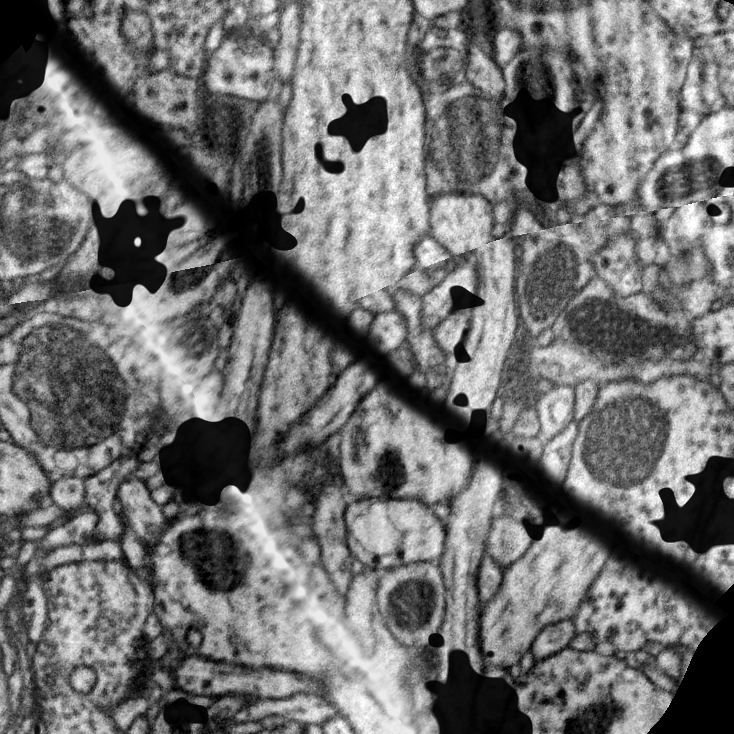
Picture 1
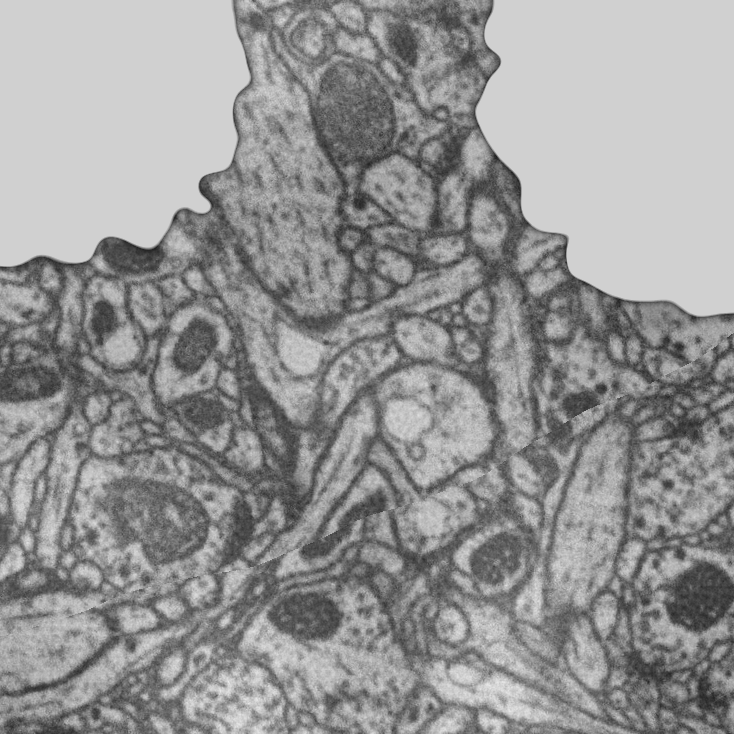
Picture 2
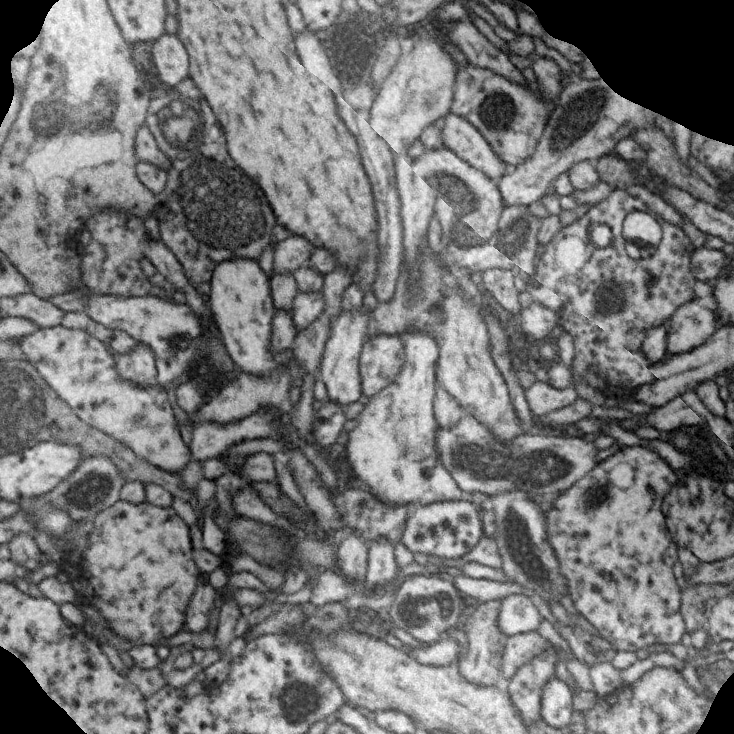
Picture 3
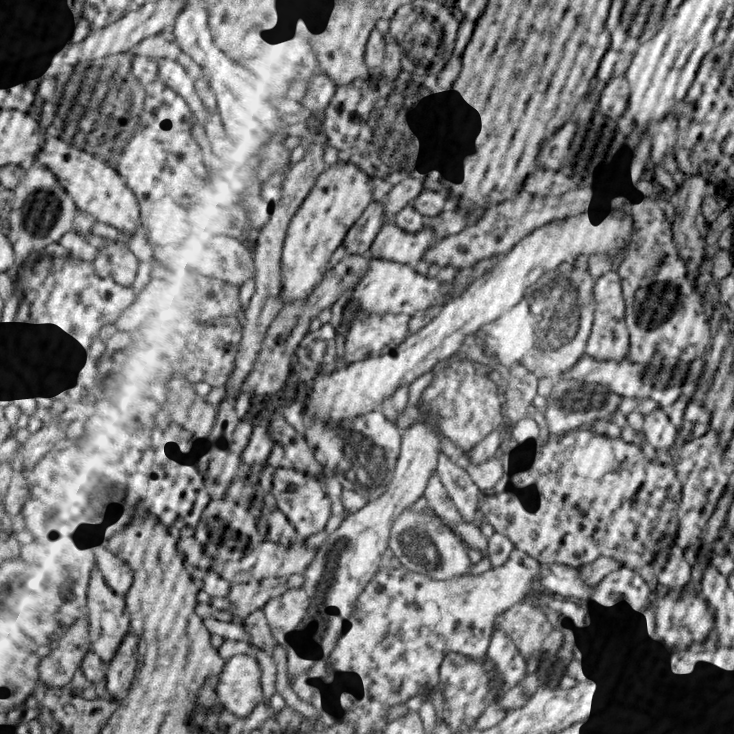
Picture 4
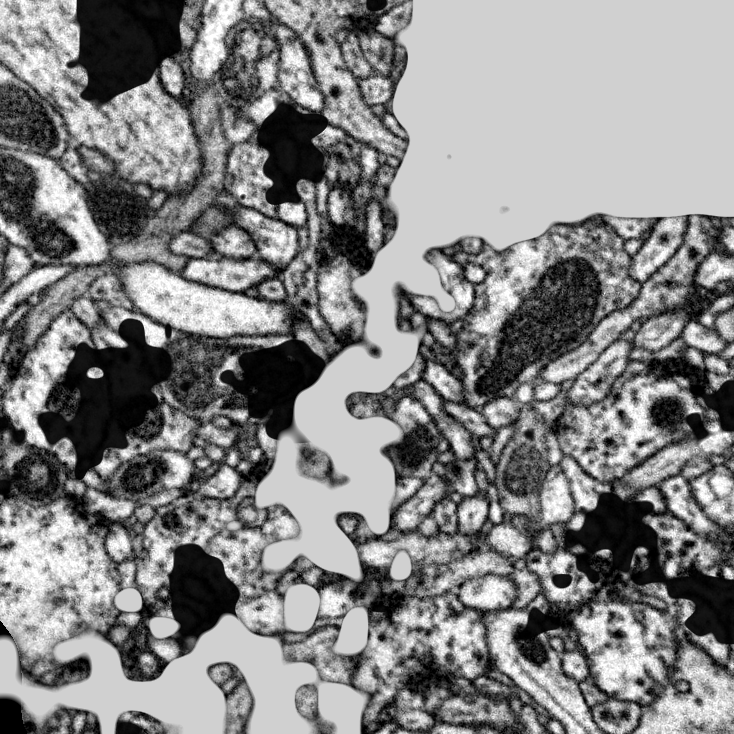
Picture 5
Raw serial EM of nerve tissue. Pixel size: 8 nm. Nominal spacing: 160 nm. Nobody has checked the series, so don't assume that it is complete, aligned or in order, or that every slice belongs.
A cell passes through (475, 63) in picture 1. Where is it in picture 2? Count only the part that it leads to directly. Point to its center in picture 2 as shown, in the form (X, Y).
(361, 46)

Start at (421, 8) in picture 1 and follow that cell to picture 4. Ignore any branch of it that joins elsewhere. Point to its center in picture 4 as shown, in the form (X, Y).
(470, 4)

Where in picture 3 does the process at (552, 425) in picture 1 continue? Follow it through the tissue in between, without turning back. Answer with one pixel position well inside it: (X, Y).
(79, 368)

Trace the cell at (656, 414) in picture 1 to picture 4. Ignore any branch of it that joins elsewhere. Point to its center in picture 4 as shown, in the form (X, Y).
(64, 304)

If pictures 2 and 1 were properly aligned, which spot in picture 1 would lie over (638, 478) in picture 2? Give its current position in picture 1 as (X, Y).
(599, 567)

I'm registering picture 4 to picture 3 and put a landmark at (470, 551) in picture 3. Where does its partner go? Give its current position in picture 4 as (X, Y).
(297, 531)

